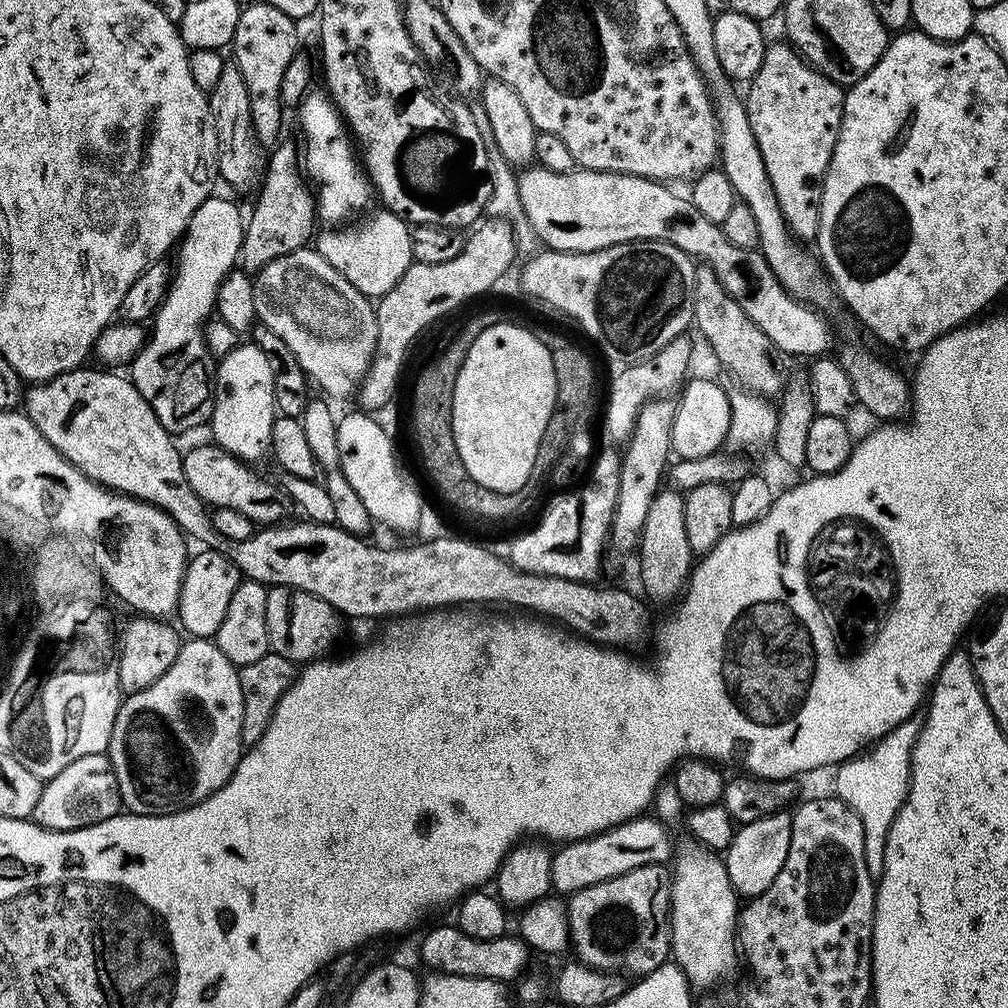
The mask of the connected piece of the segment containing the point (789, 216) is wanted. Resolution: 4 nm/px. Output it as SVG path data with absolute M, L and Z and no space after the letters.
M782 40L765 49L762 66L747 88L747 118L762 151L775 197L793 235L811 241L820 228L824 176L840 133L845 89L813 68L794 46Z

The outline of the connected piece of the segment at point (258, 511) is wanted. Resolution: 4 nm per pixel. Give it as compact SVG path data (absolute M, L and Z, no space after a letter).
M215 442L196 444L183 453L186 482L190 482L190 490L198 494L198 498L209 506L242 510L257 525L267 526L285 519L289 501L283 491L264 476L255 472L255 467L245 461L231 456L228 451Z

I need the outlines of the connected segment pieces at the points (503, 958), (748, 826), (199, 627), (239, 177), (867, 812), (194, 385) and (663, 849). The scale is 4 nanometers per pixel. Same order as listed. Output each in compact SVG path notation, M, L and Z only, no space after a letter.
M452 922L442 925L441 928L430 929L420 944L420 960L428 970L445 976L465 976L475 980L515 982L521 979L520 967L527 956L530 956L530 949L519 935L505 934L489 940L470 938L470 934L466 934Z
M784 810L743 824L735 831L731 843L725 849L724 861L731 885L734 886L739 897L752 899L760 896L765 892L766 887L770 886L782 868L786 854L789 853L791 833L791 815Z
M204 548L197 555L195 553L184 570L179 592L176 618L179 618L183 626L181 629L197 639L215 637L225 620L226 610L237 595L241 580L240 571L221 552Z
M226 62L222 66L222 75L212 92L207 93L208 105L214 118L214 130L218 138L218 154L216 166L218 176L232 188L240 192L259 189L266 167L266 154L256 131L252 125L250 110L250 94L246 90L246 78L242 78L242 70L234 62Z
M916 718L902 722L863 754L853 756L835 769L835 795L843 804L850 806L850 810L854 810L854 814L858 814L862 822L864 853L868 868L872 865L872 846L880 846L882 853L890 826L908 798L908 783L912 777L912 747L916 745L921 727L921 721Z
M219 194L209 196L206 202L202 202L202 206L198 206L198 210L194 210L194 218L190 218L188 229L184 231L178 244L180 257L174 260L172 285L164 295L162 308L165 313L167 311L196 312L196 316L190 317L185 324L180 320L157 319L151 325L150 335L145 340L143 348L130 364L132 383L142 394L142 398L146 398L146 402L152 407L162 426L173 434L179 434L179 432L188 434L193 428L207 425L212 419L214 357L204 337L205 325L208 324L216 307L218 286L227 278L228 273L237 267L245 223L245 217L243 215L240 217L239 210L230 201L223 200Z
M645 814L593 836L561 843L557 847L560 849L552 852L550 862L552 892L567 898L578 890L598 886L598 882L610 882L610 878L630 874L630 870L647 864L667 865L673 859L674 847L671 834L664 828L667 827L661 821Z

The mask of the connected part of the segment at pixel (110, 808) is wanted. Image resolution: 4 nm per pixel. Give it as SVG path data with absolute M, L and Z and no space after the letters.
M107 753L86 755L72 762L42 787L38 803L31 814L36 824L48 829L69 832L72 829L88 828L107 817L119 815L122 808L117 776Z

